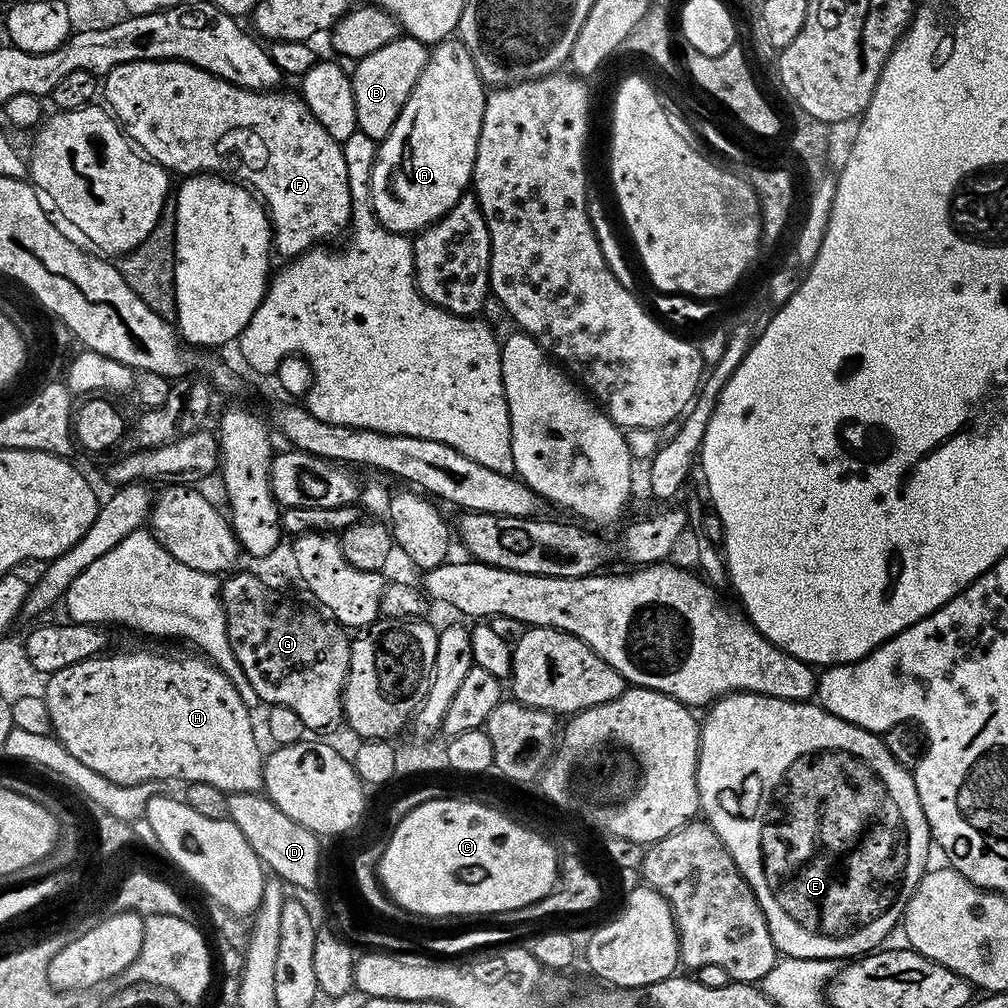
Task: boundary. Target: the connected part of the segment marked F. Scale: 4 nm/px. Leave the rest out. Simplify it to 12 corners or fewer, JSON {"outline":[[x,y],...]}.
{"outline":[[181,60],[114,66],[143,155],[259,196],[277,257],[352,223],[341,141],[299,95]]}

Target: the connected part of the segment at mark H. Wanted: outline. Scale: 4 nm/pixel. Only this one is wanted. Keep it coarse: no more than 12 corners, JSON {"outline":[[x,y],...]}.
{"outline":[[211,660],[51,673],[51,731],[118,785],[245,791],[265,757]]}

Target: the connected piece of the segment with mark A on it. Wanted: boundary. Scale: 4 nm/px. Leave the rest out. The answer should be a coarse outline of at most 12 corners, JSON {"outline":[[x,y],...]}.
{"outline":[[459,38],[435,45],[370,194],[386,230],[469,191],[486,95]]}

